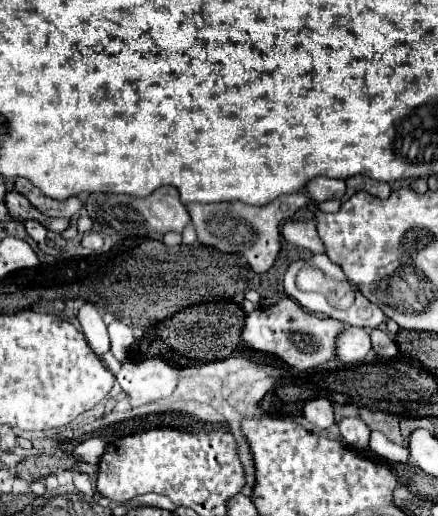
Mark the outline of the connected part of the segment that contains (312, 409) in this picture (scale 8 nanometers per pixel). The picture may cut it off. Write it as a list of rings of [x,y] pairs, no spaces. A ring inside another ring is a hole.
[[[313,399],[307,401],[303,407],[303,415],[309,423],[313,423],[319,429],[329,429],[335,419],[333,419],[333,403],[329,399]]]

